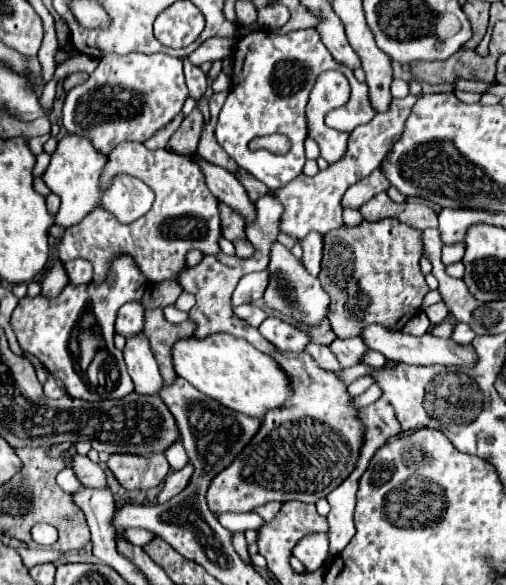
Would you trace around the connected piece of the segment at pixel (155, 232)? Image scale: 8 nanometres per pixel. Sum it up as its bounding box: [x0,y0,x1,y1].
[58,141,222,285]

